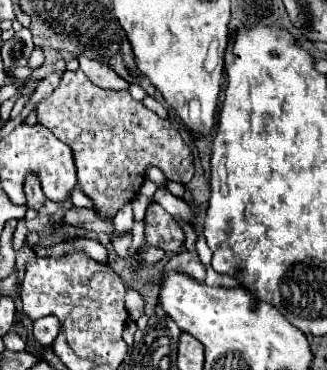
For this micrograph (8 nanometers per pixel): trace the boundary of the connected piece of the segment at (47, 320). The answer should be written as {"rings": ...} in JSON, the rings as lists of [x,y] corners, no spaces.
{"rings":[[[55,316],[39,318],[39,320],[35,320],[35,324],[33,324],[33,338],[35,338],[41,346],[45,346],[45,348],[51,346],[51,342],[53,342],[55,336],[57,336],[57,332],[59,332],[59,320],[57,320]]]}

